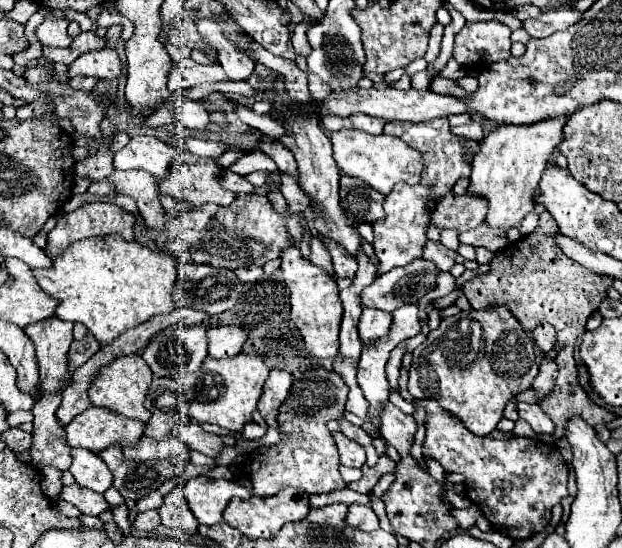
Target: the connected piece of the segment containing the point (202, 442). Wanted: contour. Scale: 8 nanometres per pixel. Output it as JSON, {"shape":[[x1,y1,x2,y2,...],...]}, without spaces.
{"shape":[[189,421,188,423,183,423,183,425,176,426,172,434,179,439,189,441,189,449,195,449,207,457,217,457,219,451,225,447,223,445,223,439,215,433,207,433,201,425,197,425,194,421]]}

